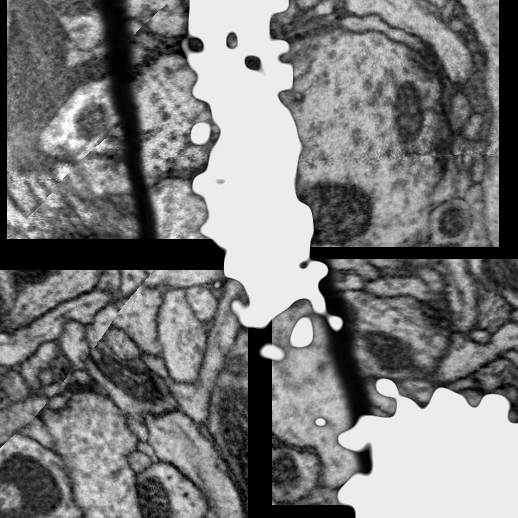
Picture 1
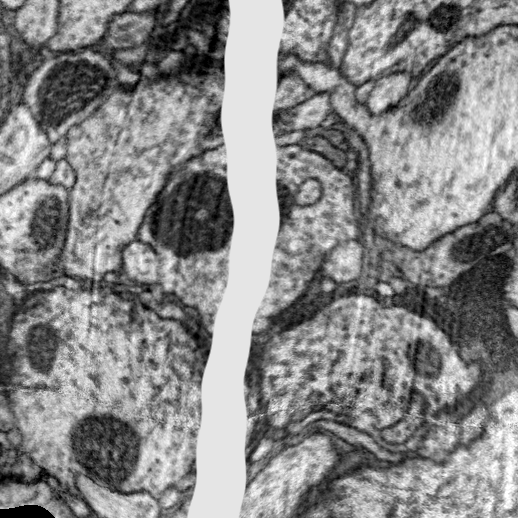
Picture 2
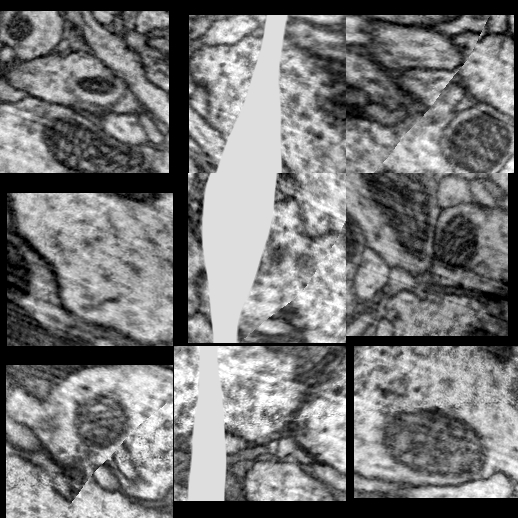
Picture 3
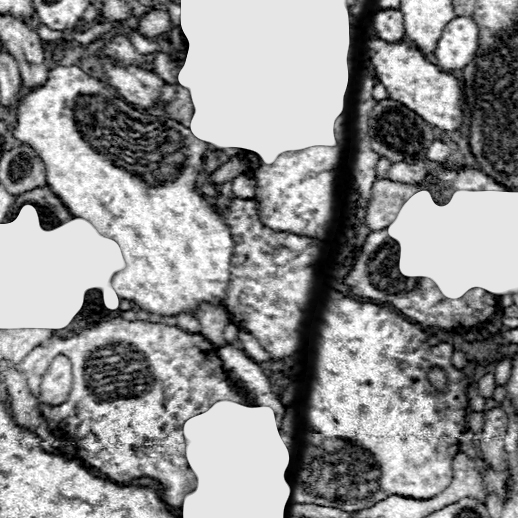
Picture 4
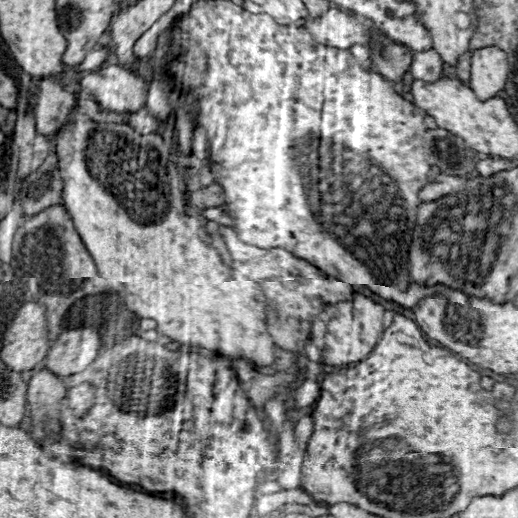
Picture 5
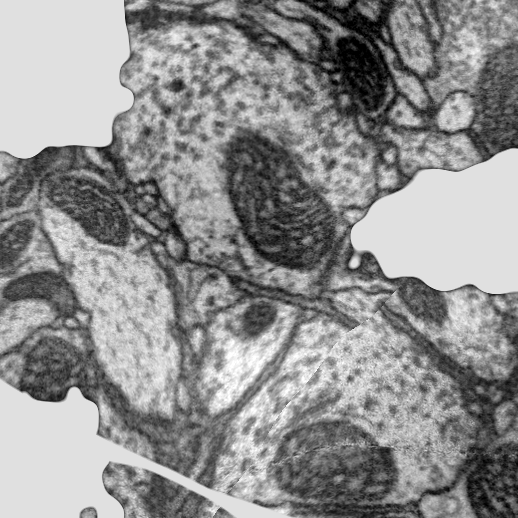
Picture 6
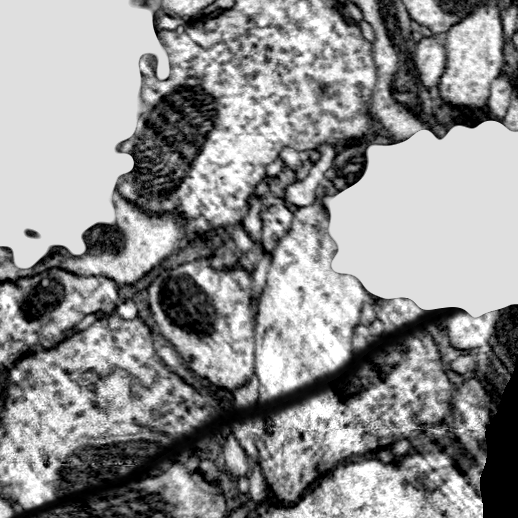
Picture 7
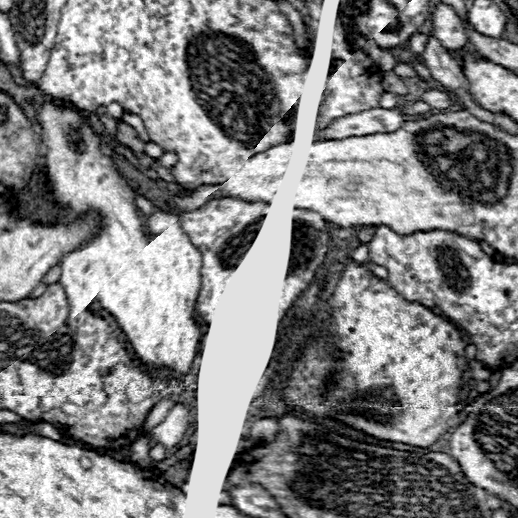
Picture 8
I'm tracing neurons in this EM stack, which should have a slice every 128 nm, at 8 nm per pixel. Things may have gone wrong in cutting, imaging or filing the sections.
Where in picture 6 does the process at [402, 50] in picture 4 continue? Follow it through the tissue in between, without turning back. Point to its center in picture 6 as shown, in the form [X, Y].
[428, 156]

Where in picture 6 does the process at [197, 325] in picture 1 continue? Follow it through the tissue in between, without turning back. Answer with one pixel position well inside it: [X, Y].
[407, 25]

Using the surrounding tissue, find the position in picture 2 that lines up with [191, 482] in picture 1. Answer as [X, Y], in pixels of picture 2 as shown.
[14, 187]

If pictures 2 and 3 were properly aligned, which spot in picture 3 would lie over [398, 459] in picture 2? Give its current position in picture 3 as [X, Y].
[137, 506]

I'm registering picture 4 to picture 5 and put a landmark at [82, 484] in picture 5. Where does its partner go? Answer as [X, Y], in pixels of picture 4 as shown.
[59, 476]

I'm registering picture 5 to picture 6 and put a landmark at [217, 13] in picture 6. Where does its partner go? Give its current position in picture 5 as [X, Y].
[262, 1]

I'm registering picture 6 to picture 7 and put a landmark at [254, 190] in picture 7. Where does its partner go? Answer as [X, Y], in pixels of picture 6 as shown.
[180, 230]

